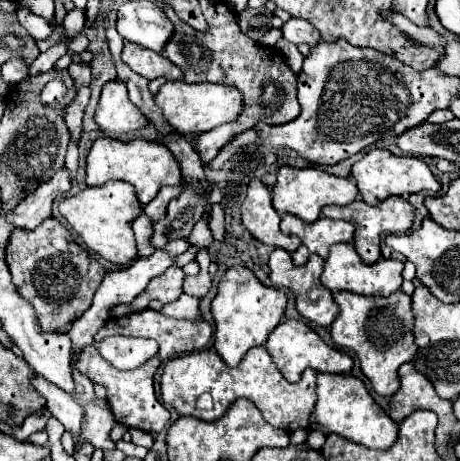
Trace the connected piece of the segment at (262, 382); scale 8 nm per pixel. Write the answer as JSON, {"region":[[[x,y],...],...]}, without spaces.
{"region":[[[265,347],[249,349],[237,367],[229,367],[215,349],[203,349],[189,355],[179,355],[165,363],[161,375],[161,397],[163,403],[173,407],[179,415],[193,415],[203,421],[215,421],[223,417],[235,399],[245,397],[255,403],[267,423],[291,433],[299,427],[309,427],[309,417],[317,401],[315,377],[317,373],[313,369],[305,369],[297,383],[285,381]]]}

